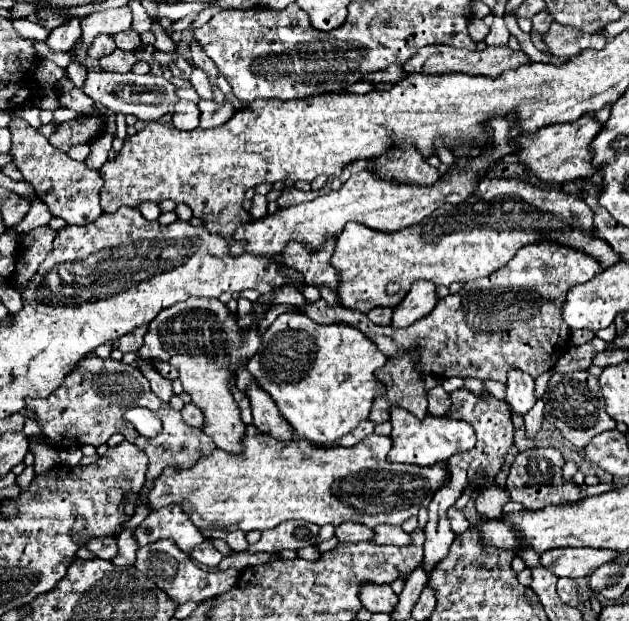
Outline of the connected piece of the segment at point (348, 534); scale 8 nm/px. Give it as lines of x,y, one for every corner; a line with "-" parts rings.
345,522
345,524
335,528
335,536
337,536
339,542
363,542
363,540
371,540
373,538
373,530
363,526
363,524

